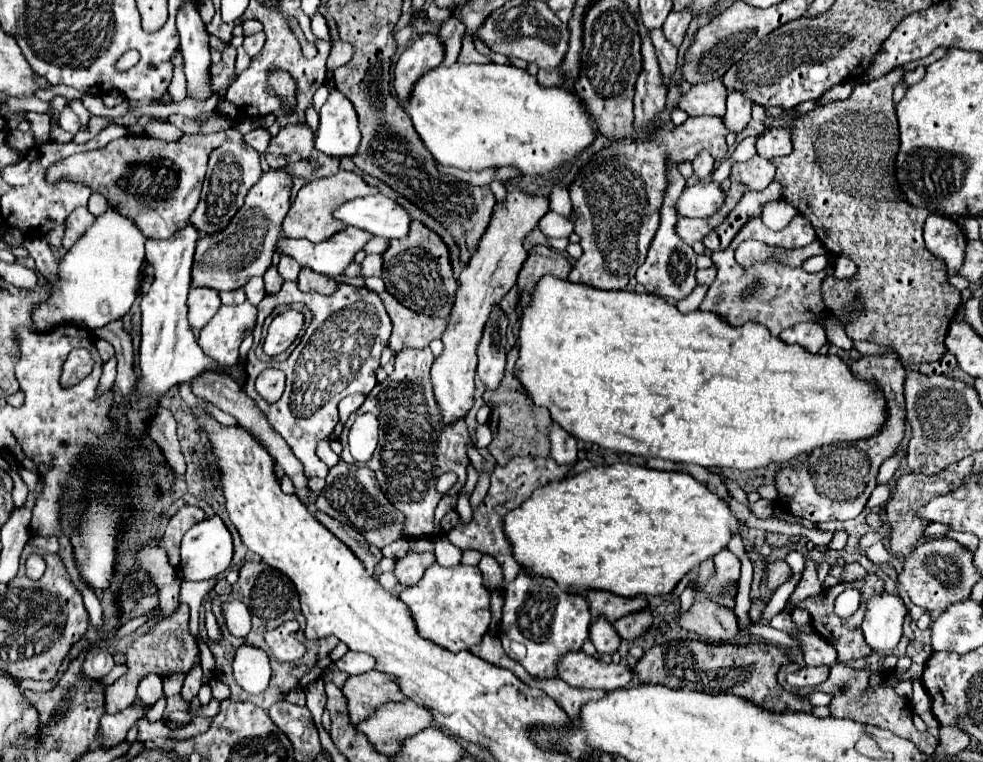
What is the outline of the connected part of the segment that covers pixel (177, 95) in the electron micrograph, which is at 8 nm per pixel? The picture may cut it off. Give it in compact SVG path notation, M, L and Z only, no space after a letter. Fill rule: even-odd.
M177 54L177 58L175 58L175 76L173 76L173 80L171 80L169 94L171 94L171 100L173 100L173 102L181 102L181 100L187 96L187 90L185 90L185 74L183 74L183 58L181 58L181 54Z

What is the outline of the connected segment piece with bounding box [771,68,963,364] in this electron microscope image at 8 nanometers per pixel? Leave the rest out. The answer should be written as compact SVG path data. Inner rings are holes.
M897 68L897 70L891 70L889 74L869 82L869 84L859 84L853 88L853 94L847 98L847 100L839 100L839 102L831 102L827 106L821 106L821 108L813 108L811 112L807 114L799 114L799 116L793 116L787 124L793 124L793 138L795 138L795 146L793 146L793 152L789 156L783 156L783 158L771 158L771 162L775 164L777 172L775 172L775 180L781 184L783 188L783 196L781 200L785 200L787 204L791 204L793 208L799 210L801 216L805 216L811 224L813 224L813 230L817 232L817 238L819 242L833 254L837 256L847 256L851 258L855 264L857 264L857 274L847 278L847 280L839 280L835 277L826 277L821 285L821 294L823 294L823 302L827 304L829 310L835 312L835 316L839 316L845 326L845 332L851 340L867 340L867 342L875 342L875 344L883 344L883 346L891 346L897 354L901 354L901 360L905 364L921 364L921 362L937 362L945 356L947 348L945 348L945 334L947 334L947 328L955 316L955 310L961 306L963 298L961 298L961 292L957 288L953 288L947 280L947 268L941 260L937 260L933 254L929 254L929 250L925 248L925 242L923 242L923 224L925 224L925 218L927 218L927 210L925 208L917 208L917 206L911 206L905 196L901 194L901 186L897 186L897 178L895 178L895 156L897 156L897 150L899 150L899 122L897 122L897 114L895 114L895 104L893 104L893 88L899 84L899 80L903 78L905 70L903 68ZM855 298L861 298L863 302L863 310L857 312L853 306L851 306L851 300Z

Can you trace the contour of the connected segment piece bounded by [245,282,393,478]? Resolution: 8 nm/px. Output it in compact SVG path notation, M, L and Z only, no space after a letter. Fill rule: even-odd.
M283 282L281 290L275 294L267 294L257 306L257 310L259 310L259 318L253 332L255 344L245 362L245 372L247 372L245 392L267 414L271 426L285 438L293 454L301 458L307 478L311 476L325 478L329 468L325 466L325 462L319 460L319 456L315 454L315 448L337 426L339 422L337 404L349 394L367 396L377 384L375 372L379 368L379 358L383 348L389 344L389 334L393 330L391 318L377 292L365 286L359 288L347 282L341 282L341 286L337 286L337 290L331 296L323 296L317 292L303 294L301 290L297 290L297 282ZM293 302L301 302L313 312L313 322L305 330L305 350L293 350L285 362L257 360L255 346L259 344L263 320L273 312L273 308L289 306ZM265 368L279 368L287 374L285 396L273 404L269 404L255 390L255 378Z

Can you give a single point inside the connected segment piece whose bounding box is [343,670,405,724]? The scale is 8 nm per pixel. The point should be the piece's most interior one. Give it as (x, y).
(365, 692)

